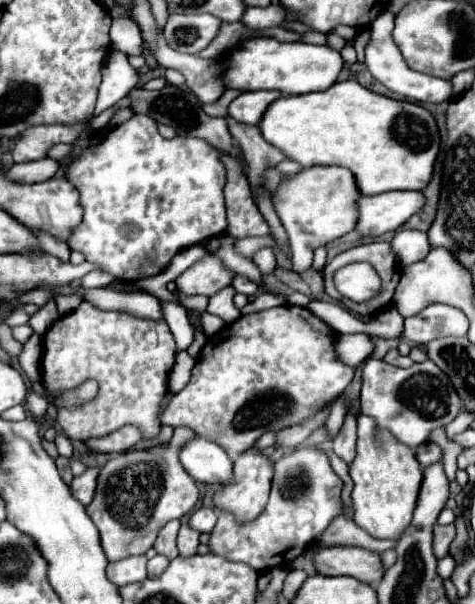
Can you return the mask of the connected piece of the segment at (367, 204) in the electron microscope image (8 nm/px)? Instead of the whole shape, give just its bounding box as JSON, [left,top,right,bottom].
[357,190,425,236]

